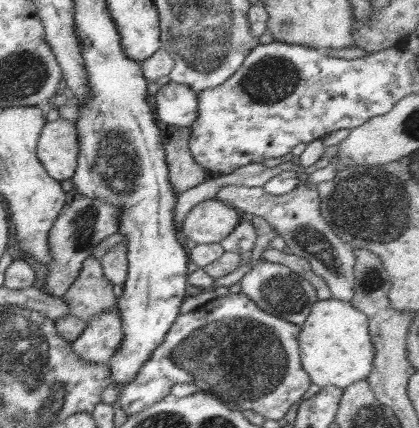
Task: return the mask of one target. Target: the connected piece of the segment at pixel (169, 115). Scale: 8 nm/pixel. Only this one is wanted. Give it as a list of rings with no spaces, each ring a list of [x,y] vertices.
[[[179,85],[179,89],[181,89],[181,103],[167,103],[165,97],[159,97],[157,115],[160,121],[169,126],[189,129],[198,114],[197,92],[189,91],[189,86]]]

